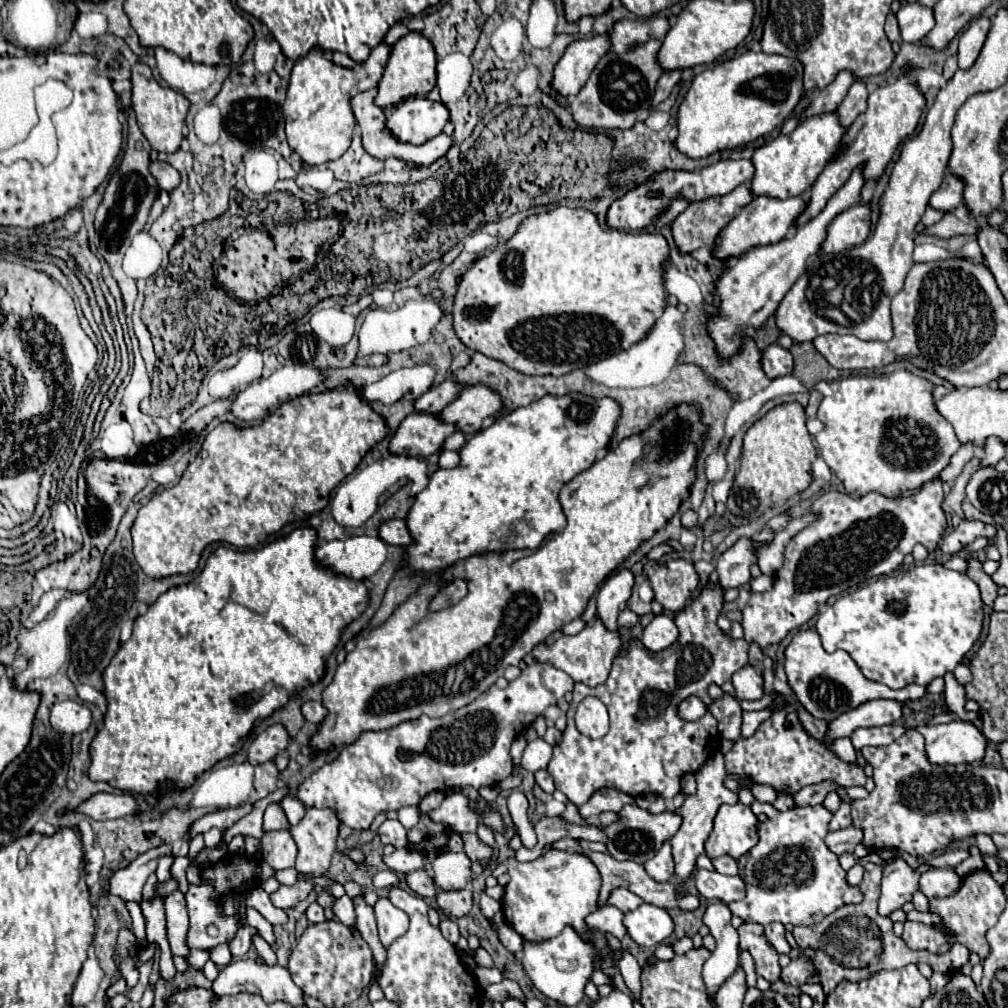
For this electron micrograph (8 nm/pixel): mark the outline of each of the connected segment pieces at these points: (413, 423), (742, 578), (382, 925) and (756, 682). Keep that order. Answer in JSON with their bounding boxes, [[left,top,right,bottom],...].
[[391,413,457,457],[715,537,757,589],[373,897,409,947],[733,665,763,699]]

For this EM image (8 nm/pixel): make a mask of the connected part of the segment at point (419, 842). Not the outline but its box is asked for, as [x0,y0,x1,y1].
[409,813,449,859]

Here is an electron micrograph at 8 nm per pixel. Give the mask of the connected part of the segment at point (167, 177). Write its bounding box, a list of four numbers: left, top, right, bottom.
[149,161,181,191]

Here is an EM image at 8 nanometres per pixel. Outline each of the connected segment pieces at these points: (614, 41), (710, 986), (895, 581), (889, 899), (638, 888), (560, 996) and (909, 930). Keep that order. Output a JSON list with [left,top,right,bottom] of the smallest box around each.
[[611,17,669,53],[703,901,739,1007],[817,563,983,689],[879,859,929,917],[583,851,699,911],[523,927,593,1007],[901,869,1005,959]]

